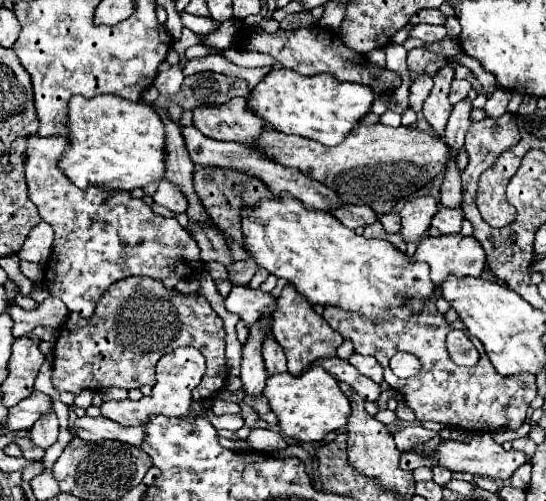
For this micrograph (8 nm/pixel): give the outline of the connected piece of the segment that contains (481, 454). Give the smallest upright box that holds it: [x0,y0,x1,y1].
[413,433,527,479]

